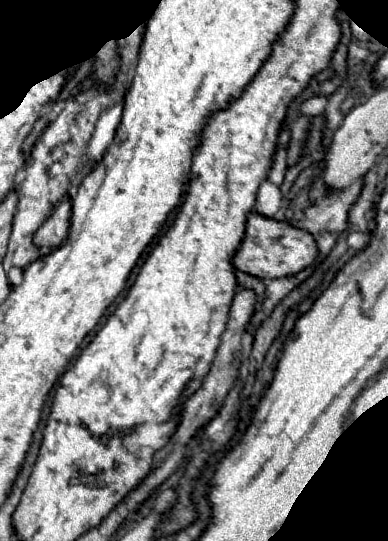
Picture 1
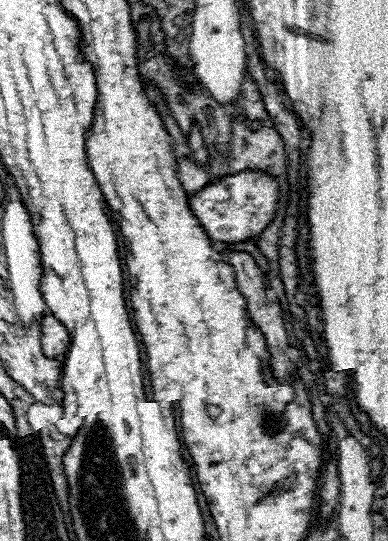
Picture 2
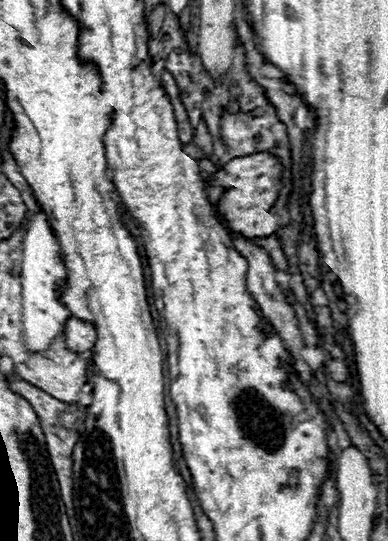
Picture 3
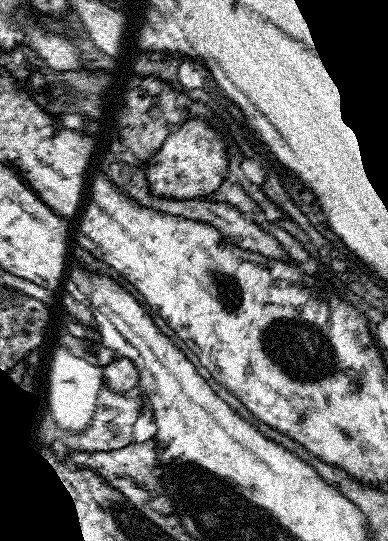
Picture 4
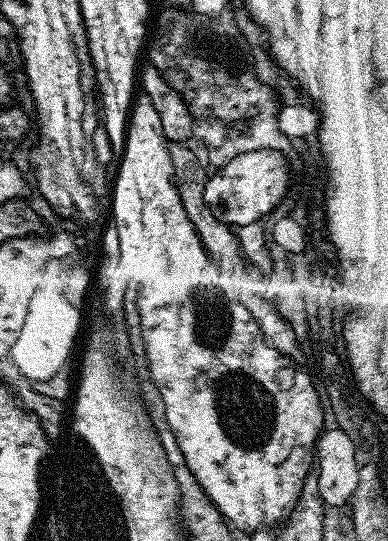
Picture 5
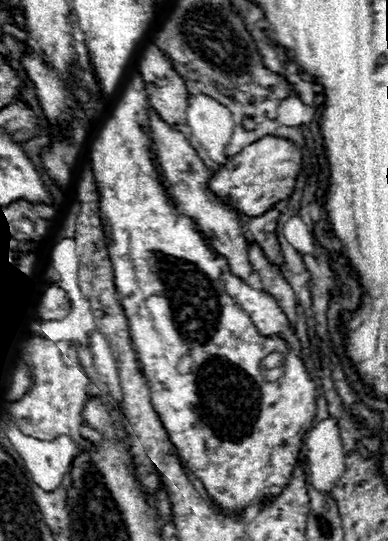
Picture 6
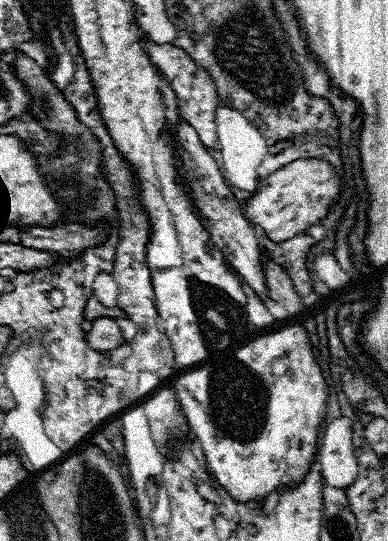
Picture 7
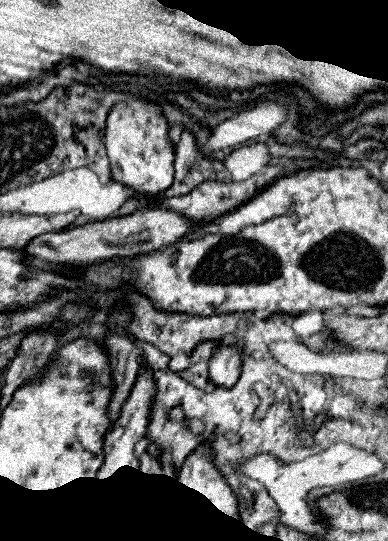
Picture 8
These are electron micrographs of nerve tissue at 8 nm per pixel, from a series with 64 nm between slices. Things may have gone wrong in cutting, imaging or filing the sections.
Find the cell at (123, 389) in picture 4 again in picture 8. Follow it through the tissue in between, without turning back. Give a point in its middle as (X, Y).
(224, 369)

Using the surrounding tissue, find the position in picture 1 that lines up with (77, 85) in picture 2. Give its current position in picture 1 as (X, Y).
(240, 58)

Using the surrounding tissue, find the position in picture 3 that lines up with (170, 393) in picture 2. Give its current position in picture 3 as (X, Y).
(188, 398)

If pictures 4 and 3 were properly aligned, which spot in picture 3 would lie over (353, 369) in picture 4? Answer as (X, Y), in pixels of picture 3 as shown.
(292, 467)

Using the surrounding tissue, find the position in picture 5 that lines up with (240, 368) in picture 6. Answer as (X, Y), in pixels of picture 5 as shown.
(255, 381)

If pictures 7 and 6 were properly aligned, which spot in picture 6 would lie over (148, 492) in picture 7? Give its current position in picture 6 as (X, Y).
(150, 511)

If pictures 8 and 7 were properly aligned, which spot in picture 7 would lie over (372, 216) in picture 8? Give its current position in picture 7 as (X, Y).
(288, 415)

